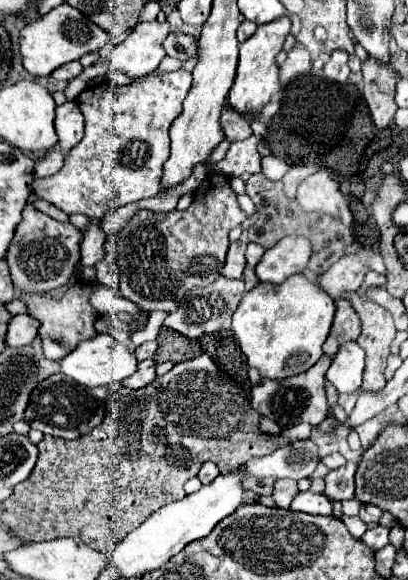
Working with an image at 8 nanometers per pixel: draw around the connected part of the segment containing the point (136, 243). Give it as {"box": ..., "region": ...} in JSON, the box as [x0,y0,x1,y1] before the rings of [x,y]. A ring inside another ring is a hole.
{"box":[117,174,247,312],"region":[[[209,174],[195,192],[193,204],[183,212],[137,212],[137,216],[121,230],[117,244],[121,296],[149,312],[177,310],[181,294],[191,288],[207,286],[219,278],[229,246],[227,234],[233,226],[245,222],[245,218],[247,214],[239,208],[229,178],[221,174]]]}

